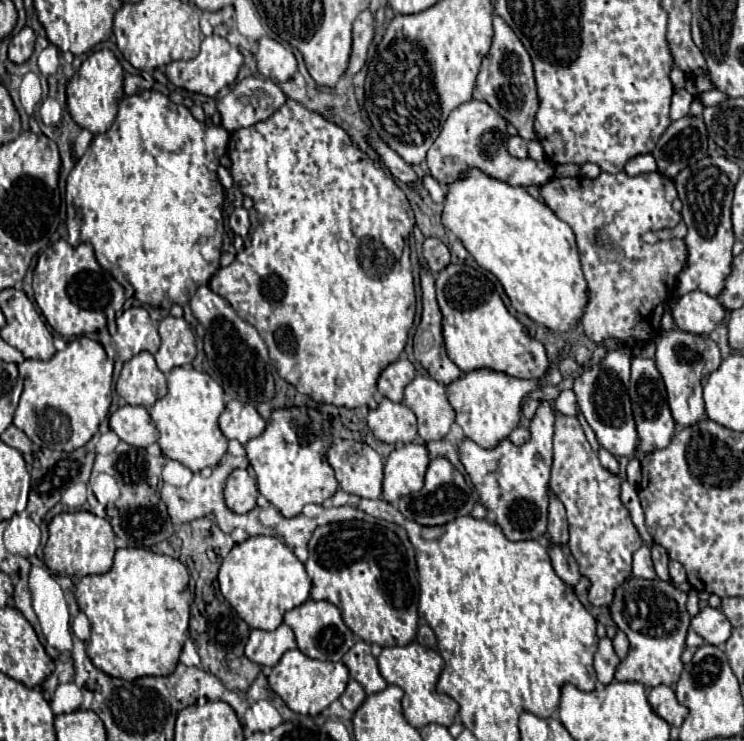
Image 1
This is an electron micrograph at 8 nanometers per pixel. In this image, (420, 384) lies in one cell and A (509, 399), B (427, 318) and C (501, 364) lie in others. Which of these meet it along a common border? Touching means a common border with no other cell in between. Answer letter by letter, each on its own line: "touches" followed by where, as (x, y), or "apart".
A: touches (450, 403)
B: touches (435, 379)
C: apart

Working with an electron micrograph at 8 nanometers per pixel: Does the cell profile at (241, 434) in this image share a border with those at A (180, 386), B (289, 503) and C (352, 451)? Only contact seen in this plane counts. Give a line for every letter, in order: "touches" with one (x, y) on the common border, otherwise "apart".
A: touches (218, 422)
B: touches (256, 435)
C: apart

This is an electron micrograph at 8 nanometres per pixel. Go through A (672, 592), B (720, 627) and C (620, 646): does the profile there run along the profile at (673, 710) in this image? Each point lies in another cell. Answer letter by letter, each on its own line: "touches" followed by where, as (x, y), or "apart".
A: touches (662, 683)
B: apart
C: apart

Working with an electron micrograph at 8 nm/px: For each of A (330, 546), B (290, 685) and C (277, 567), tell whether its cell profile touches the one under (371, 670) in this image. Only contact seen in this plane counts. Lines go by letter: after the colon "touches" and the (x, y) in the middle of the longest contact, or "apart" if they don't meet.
A: touches (363, 640)
B: touches (347, 668)
C: apart

